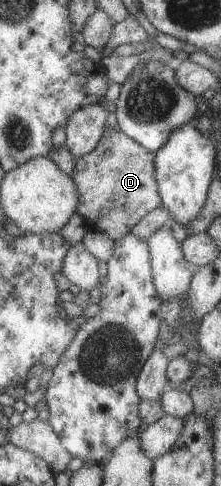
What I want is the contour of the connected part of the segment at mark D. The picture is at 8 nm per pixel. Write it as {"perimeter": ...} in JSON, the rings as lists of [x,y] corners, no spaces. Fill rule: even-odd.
{"perimeter":[[[119,130],[106,133],[97,147],[76,160],[72,180],[79,194],[76,211],[89,224],[101,220],[101,208],[121,208],[121,216],[109,218],[109,224],[99,226],[114,242],[126,236],[149,212],[162,207],[155,171],[155,153],[146,150]]]}

